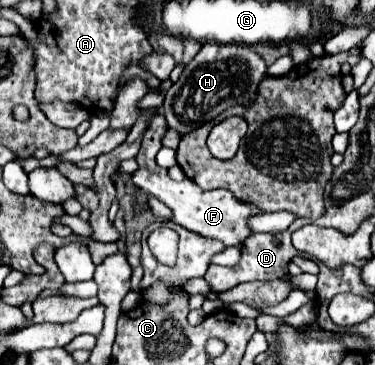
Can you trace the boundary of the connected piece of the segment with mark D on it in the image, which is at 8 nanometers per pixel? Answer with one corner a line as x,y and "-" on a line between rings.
297,219
287,231
271,235
271,233
255,233
251,235
243,245
241,245
241,261
235,267
219,267
219,265
209,265
205,279
211,283
215,293
223,293
227,289
233,289
239,283
249,283
249,281
267,281
267,279
279,279
283,275
287,275
287,265
291,263
291,259
295,255
299,255
299,251
291,245
291,233
299,227
303,227
303,223
311,223
311,219

